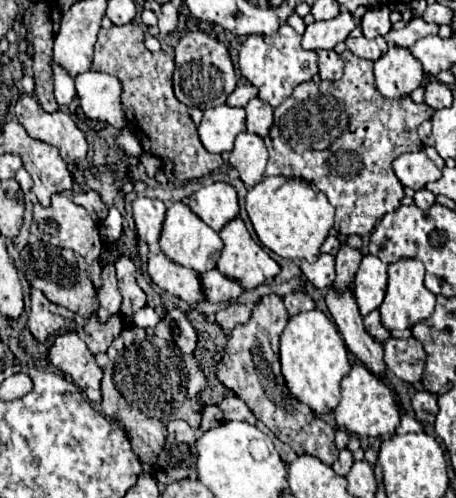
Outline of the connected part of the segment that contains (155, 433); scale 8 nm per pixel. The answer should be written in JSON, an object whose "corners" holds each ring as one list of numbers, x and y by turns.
{"corners":[[143,328,123,330,119,334,119,338,115,338,113,344,109,346,107,356,109,356,109,366,103,370,105,376,103,376,103,382,101,382,103,414,107,418,117,420,125,428,125,432,131,440,133,452,141,458,141,462,153,466,157,462,159,452,165,446,167,424,171,420,181,418,187,424,191,424,193,428,199,428,203,406,199,404,197,398,199,398,201,390,207,386,207,378,205,378,205,374,203,374,203,370,201,370,201,366,199,366,199,362,193,354,183,354,177,344,171,344,169,340,159,340,155,336,149,336]]}

